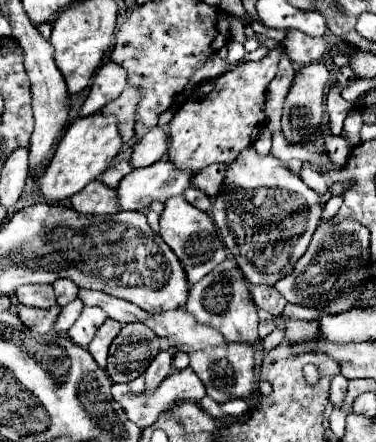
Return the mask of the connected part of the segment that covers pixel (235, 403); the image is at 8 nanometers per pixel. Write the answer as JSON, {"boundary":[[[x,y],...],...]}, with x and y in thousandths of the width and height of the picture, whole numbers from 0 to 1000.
{"boundary":[[[617,903],[606,912],[590,912],[585,921],[596,930],[596,943],[617,943],[617,948],[644,943],[654,934],[654,925],[660,925],[660,916],[654,916],[649,903]]]}

